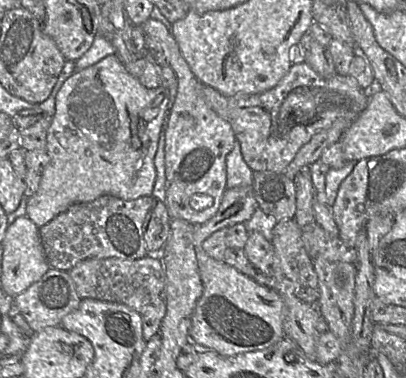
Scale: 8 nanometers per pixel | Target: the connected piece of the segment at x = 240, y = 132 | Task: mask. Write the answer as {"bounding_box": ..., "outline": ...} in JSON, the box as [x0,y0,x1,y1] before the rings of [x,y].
{"bounding_box":[201,62,370,173],"outline":[[[307,62],[292,64],[275,87],[262,93],[226,97],[204,84],[201,91],[208,105],[231,124],[243,159],[252,171],[277,173],[283,173],[297,152],[335,120],[356,119],[367,107],[370,93],[349,75],[337,73],[325,78]]]}

